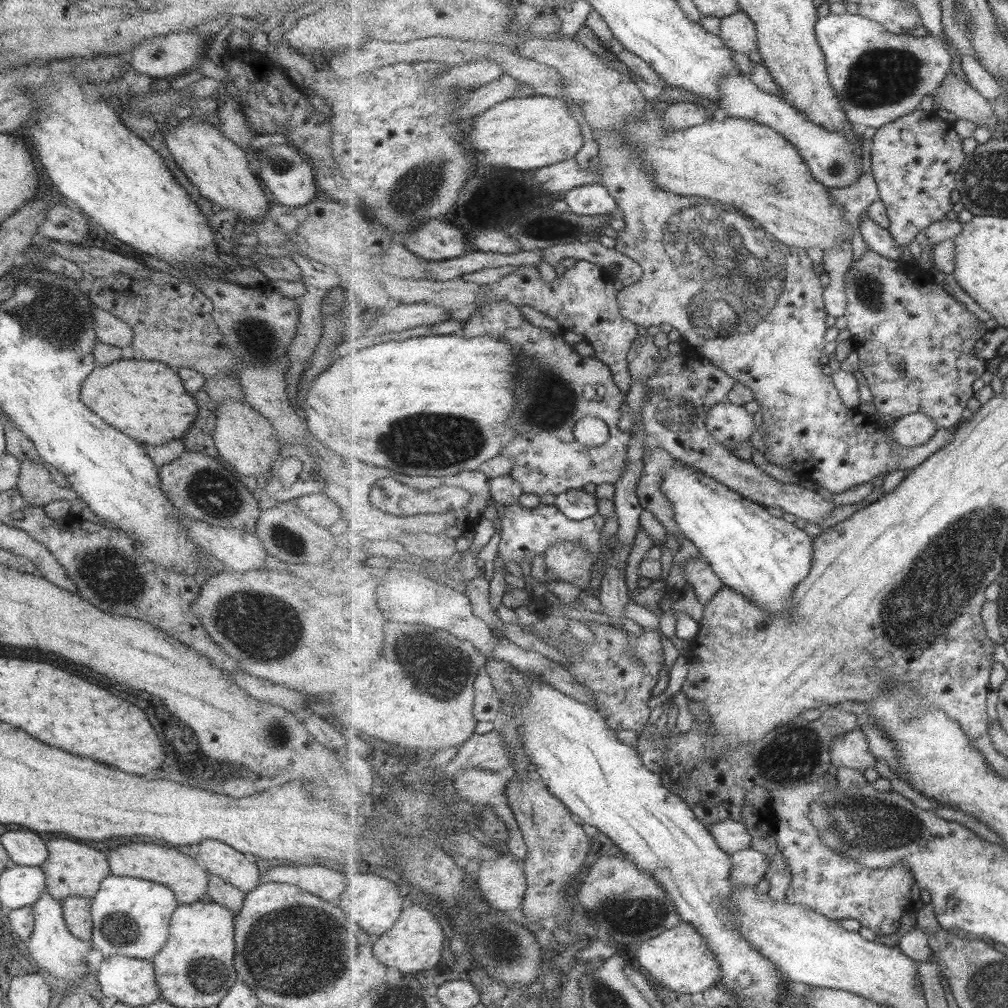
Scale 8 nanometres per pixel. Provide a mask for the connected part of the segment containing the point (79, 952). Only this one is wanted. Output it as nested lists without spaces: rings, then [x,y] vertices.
[[[44,891],[33,905],[33,912],[34,930],[26,942],[26,946],[28,946],[32,960],[38,962],[38,968],[42,968],[43,972],[46,970],[48,976],[54,978],[54,982],[61,984],[78,984],[78,982],[82,982],[83,976],[90,971],[96,975],[97,968],[90,967],[86,959],[93,950],[93,946],[76,938],[70,932],[65,923],[62,901],[55,900],[47,891]]]

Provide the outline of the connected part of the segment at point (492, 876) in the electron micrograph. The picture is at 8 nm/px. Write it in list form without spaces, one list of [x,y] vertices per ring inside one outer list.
[[[500,854],[495,860],[482,861],[478,886],[485,900],[498,910],[522,910],[529,889],[525,862]]]

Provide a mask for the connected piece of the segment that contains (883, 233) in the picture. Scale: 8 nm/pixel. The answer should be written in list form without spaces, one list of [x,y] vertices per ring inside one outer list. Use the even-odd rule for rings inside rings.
[[[869,209],[861,214],[861,234],[869,247],[869,250],[880,253],[882,256],[891,257],[892,260],[900,261],[904,250],[899,246],[891,229],[884,228],[871,217]]]

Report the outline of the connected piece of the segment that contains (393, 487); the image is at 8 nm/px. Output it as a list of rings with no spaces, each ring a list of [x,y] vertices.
[[[397,478],[380,479],[371,490],[371,501],[376,508],[395,515],[414,516],[414,514],[446,514],[453,510],[462,510],[473,501],[473,494],[462,487],[443,486],[429,491],[412,488]]]

